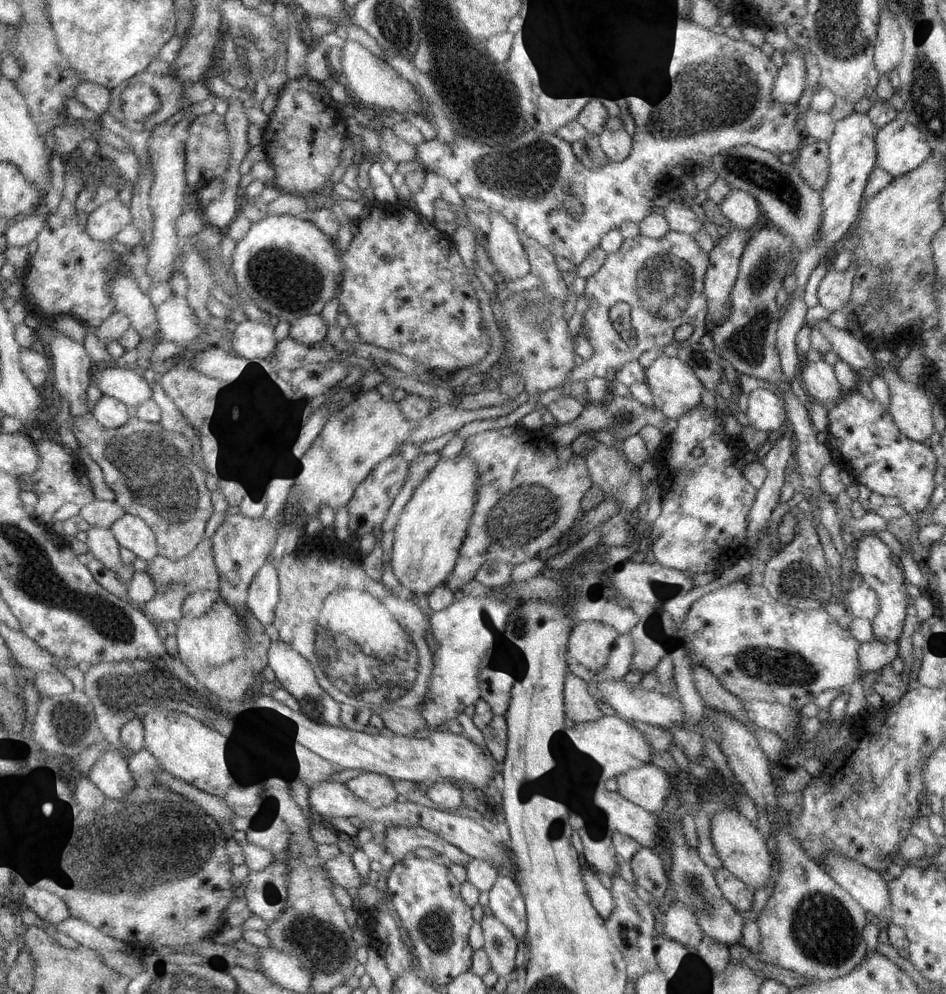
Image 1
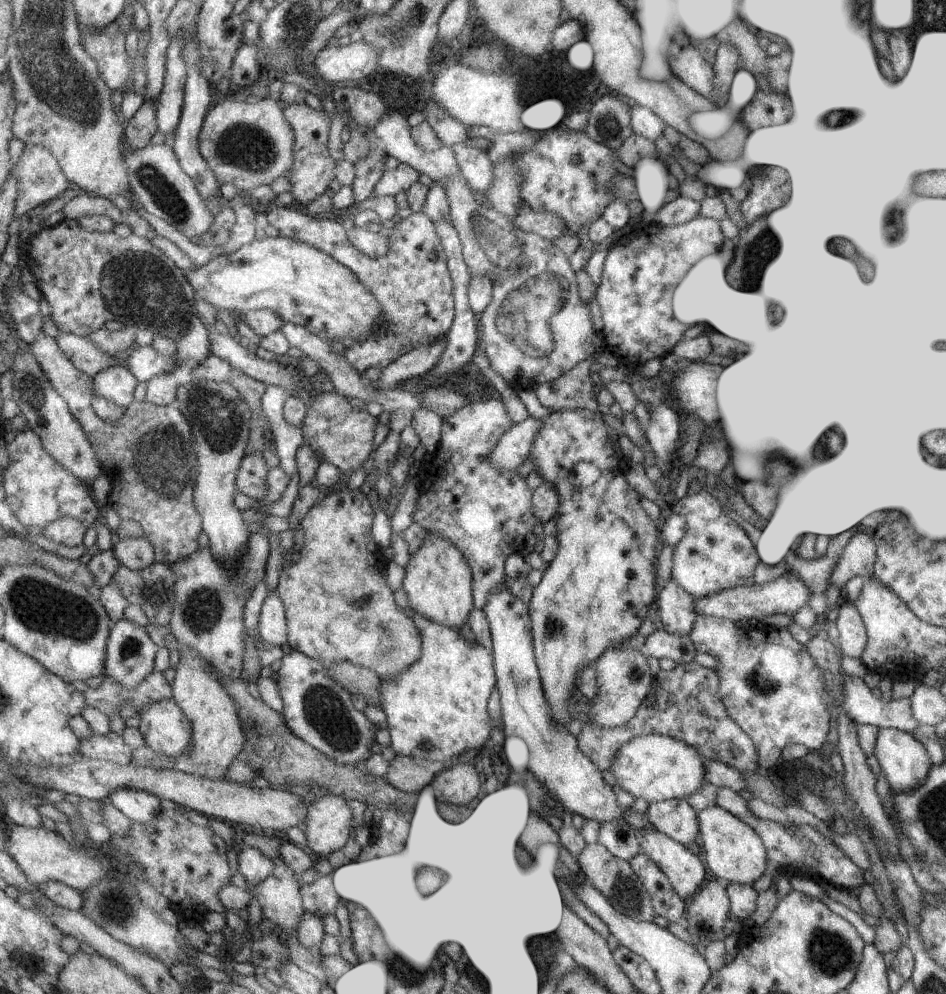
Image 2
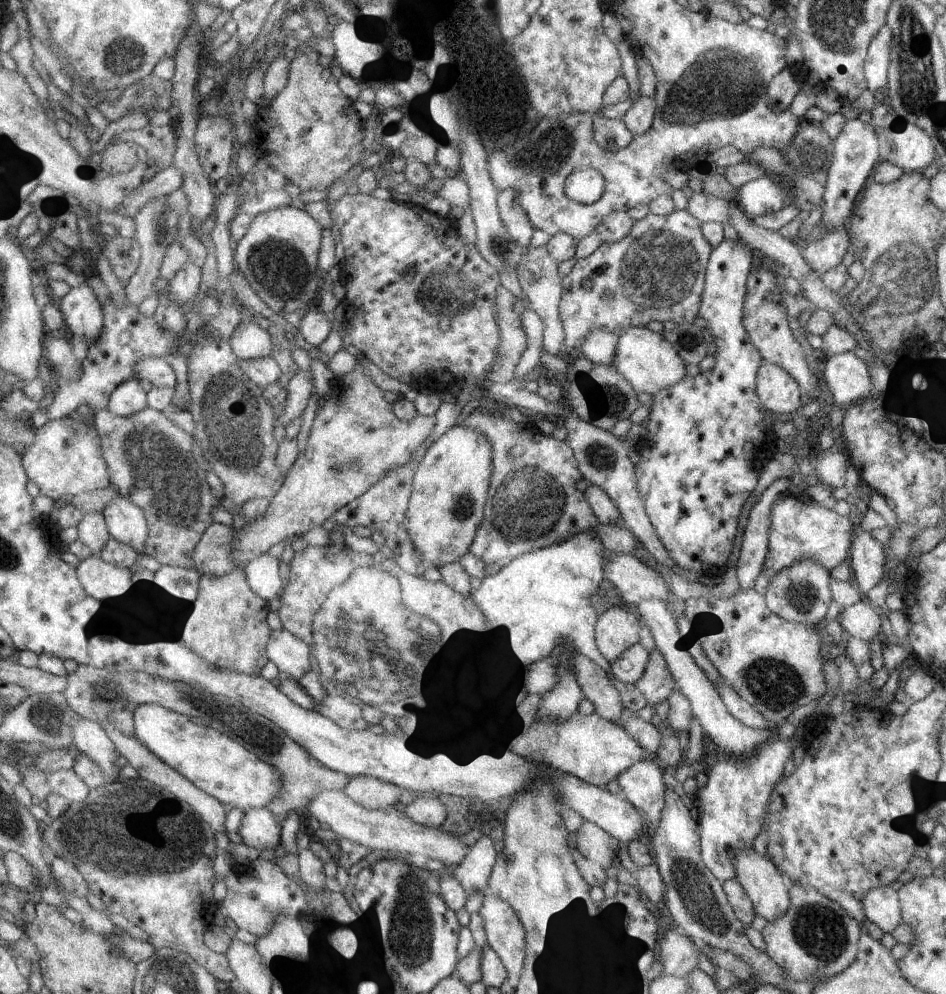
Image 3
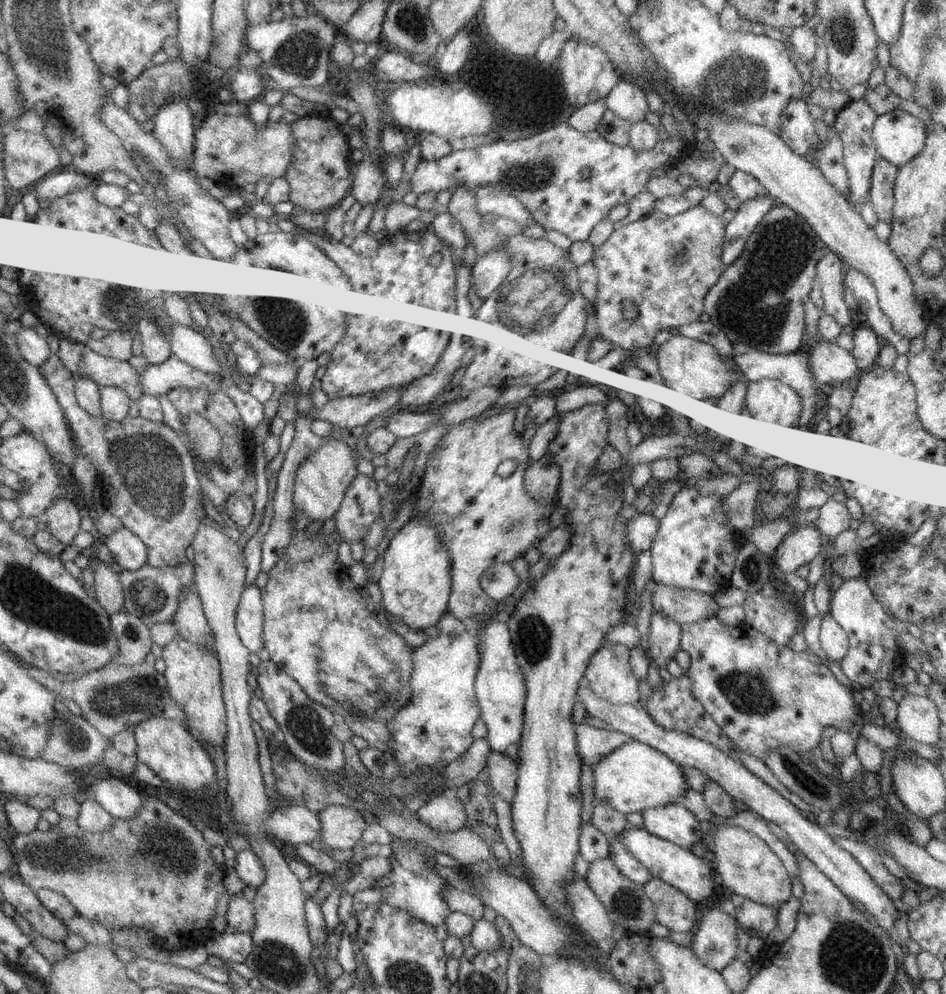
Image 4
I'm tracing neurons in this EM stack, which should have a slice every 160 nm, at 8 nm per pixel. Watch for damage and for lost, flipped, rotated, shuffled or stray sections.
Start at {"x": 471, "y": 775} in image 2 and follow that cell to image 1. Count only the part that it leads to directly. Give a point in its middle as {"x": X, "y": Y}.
{"x": 446, "y": 795}

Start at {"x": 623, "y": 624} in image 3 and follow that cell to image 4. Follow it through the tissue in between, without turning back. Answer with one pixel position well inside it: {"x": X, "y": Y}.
{"x": 610, "y": 674}

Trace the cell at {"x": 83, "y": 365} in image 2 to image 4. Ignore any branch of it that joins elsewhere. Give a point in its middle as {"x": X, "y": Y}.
{"x": 82, "y": 361}

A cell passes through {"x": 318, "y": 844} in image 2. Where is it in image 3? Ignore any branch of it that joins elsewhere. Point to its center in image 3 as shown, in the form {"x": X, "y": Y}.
{"x": 369, "y": 793}

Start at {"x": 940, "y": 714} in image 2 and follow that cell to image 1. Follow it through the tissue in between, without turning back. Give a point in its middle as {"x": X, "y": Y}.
{"x": 935, "y": 671}

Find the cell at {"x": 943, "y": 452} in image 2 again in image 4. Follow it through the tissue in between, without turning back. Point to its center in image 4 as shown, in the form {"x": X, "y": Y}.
{"x": 938, "y": 408}

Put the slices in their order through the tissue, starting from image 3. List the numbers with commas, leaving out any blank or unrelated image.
3, 1, 4, 2

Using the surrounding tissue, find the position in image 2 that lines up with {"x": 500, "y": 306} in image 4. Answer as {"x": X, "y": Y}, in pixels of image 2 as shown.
{"x": 496, "y": 312}

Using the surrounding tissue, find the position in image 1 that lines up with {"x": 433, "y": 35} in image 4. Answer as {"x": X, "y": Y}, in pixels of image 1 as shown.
{"x": 405, "y": 22}

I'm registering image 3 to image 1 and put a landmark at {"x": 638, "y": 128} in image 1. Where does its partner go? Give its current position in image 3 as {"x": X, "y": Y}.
{"x": 665, "y": 110}

